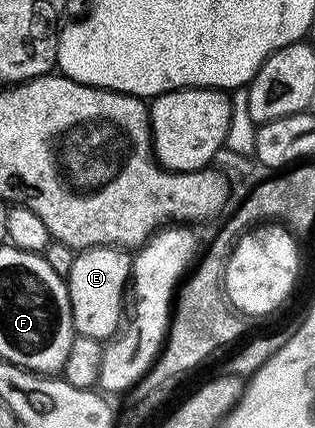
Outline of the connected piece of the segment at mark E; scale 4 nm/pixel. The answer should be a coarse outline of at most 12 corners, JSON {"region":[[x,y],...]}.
{"region":[[77,252],[68,276],[72,322],[104,343],[122,325],[133,254]]}

